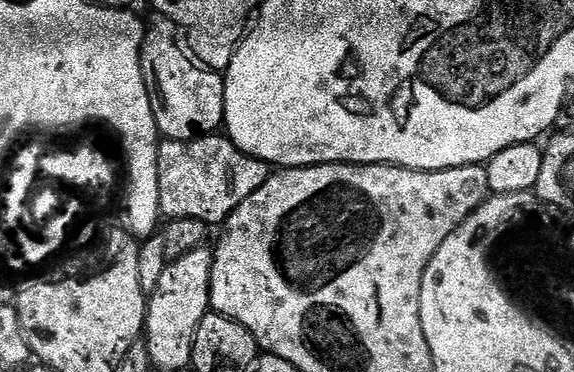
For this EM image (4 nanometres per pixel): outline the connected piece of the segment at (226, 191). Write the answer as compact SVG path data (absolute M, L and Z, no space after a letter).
M222 134L194 140L165 139L158 145L160 204L163 217L170 220L194 218L207 226L223 225L271 174L268 164L242 152Z

